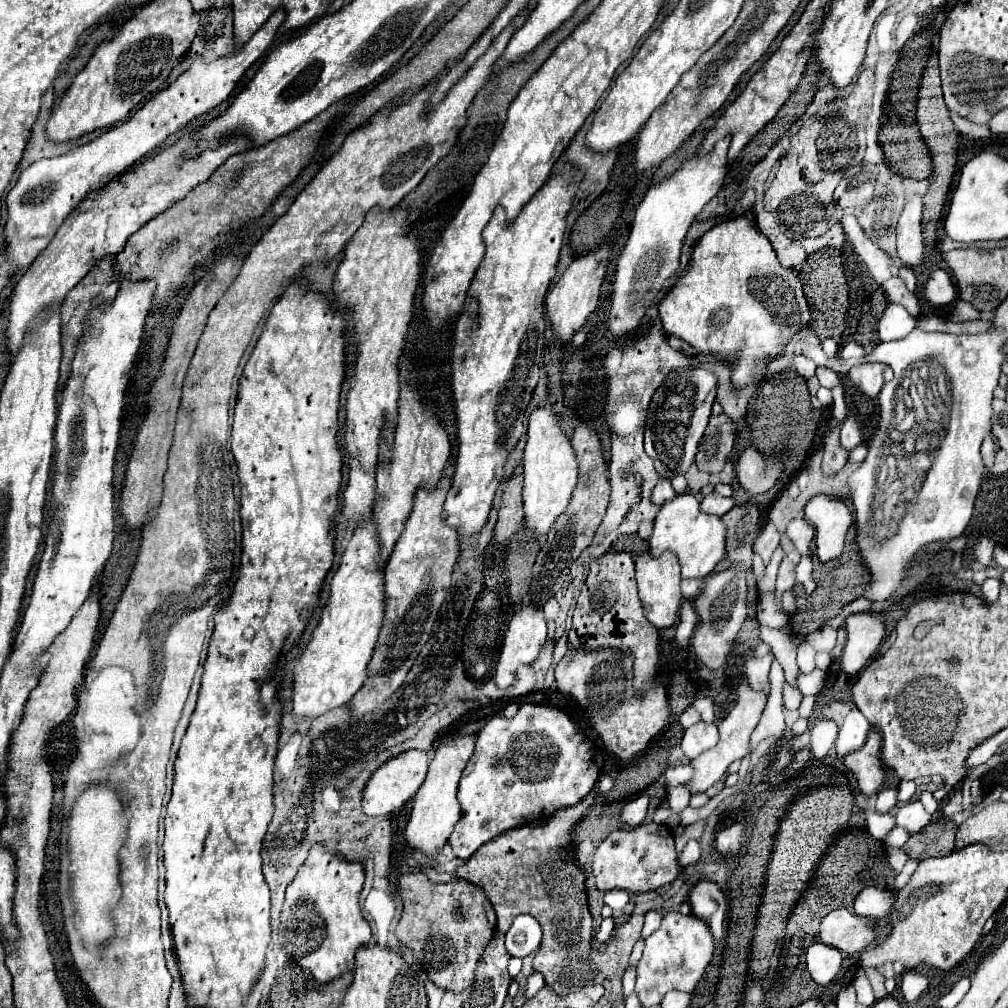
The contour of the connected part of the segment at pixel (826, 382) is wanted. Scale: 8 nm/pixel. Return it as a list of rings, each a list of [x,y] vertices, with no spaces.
[[[818,366],[818,368],[816,368],[816,376],[818,376],[820,384],[826,386],[826,388],[832,388],[832,386],[838,384],[838,376],[836,376],[832,370],[824,368],[824,366]]]

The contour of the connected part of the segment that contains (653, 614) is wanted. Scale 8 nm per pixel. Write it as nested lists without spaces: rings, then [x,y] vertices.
[[[640,554],[634,558],[636,564],[636,580],[638,580],[638,590],[640,590],[640,600],[644,606],[644,614],[650,624],[656,628],[670,628],[680,620],[680,610],[682,610],[682,590],[680,590],[680,564],[674,554],[662,554],[658,558],[652,558],[650,554]]]

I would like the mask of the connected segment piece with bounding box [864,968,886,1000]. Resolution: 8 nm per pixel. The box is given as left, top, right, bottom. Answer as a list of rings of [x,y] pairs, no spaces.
[[[864,968],[864,972],[866,972],[866,976],[868,976],[870,984],[872,984],[872,990],[874,990],[876,1000],[884,998],[884,996],[886,996],[886,990],[884,990],[884,976],[882,976],[876,968]]]

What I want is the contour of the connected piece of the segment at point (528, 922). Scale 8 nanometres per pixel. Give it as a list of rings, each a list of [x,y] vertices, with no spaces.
[[[520,914],[514,918],[512,926],[506,932],[506,950],[510,956],[526,958],[540,946],[540,938],[542,938],[540,924],[532,916]]]

